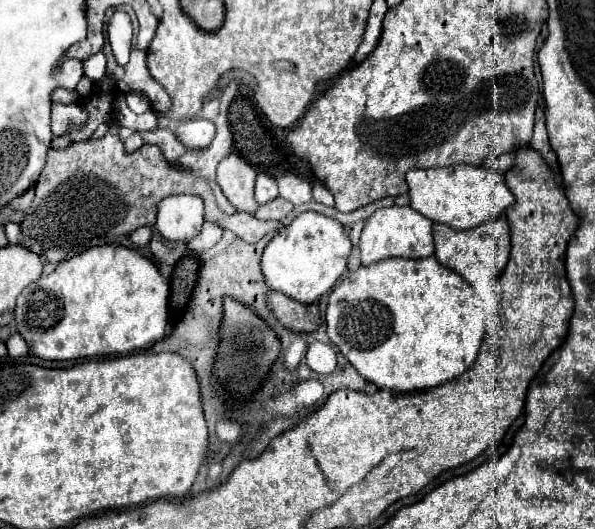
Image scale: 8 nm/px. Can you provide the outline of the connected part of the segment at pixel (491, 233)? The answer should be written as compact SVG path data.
M505 214L469 230L455 230L447 224L433 224L434 252L441 264L461 274L469 284L489 282L499 276L507 264L511 240L509 240L509 224Z

